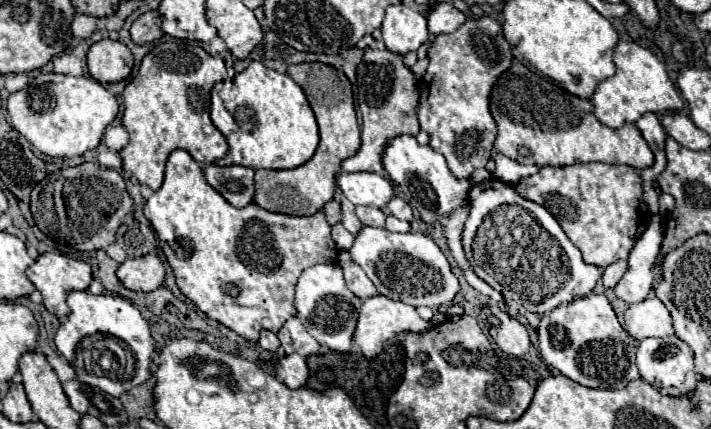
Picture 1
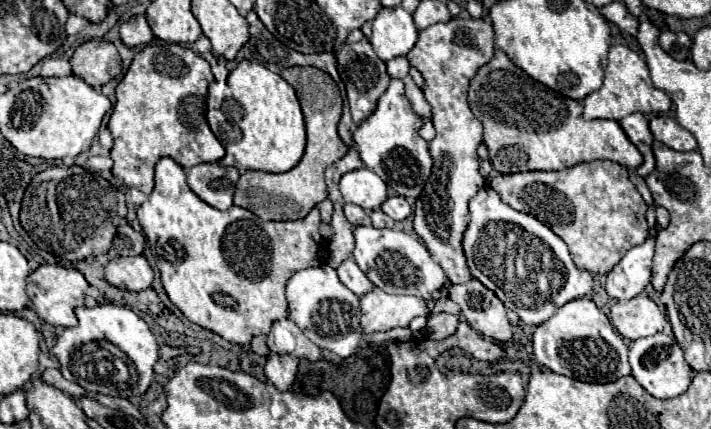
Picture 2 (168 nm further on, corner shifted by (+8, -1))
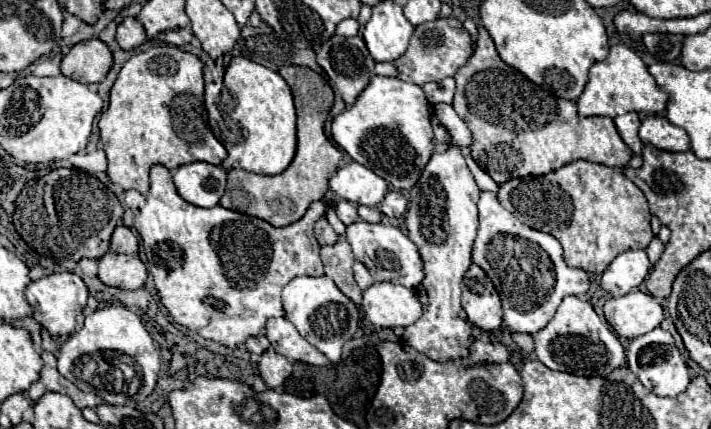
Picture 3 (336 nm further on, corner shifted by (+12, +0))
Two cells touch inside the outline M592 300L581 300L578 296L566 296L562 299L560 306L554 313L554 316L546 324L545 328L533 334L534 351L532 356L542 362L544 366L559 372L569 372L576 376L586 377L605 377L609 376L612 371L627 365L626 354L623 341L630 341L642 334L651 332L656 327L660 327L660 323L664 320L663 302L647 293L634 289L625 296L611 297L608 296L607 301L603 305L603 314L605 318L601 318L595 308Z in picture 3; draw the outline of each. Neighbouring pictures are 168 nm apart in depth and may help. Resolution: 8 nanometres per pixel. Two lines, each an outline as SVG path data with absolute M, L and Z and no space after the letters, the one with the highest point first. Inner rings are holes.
M639 289L625 296L608 296L603 312L611 329L626 342L660 327L665 316L662 300Z
M566 296L545 328L533 334L532 356L544 366L576 376L605 377L612 371L627 365L623 340L619 339L606 319L601 318L592 300L581 300L578 296Z

